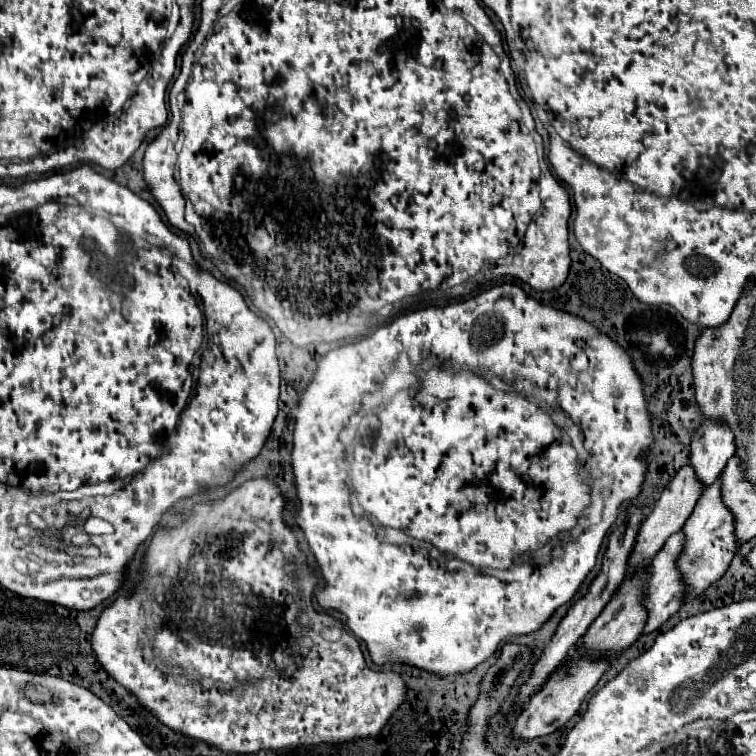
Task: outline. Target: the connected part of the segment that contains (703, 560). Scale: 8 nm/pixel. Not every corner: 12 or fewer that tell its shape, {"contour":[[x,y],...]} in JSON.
{"contour":[[717,480],[683,526],[683,602],[705,594],[735,554]]}

